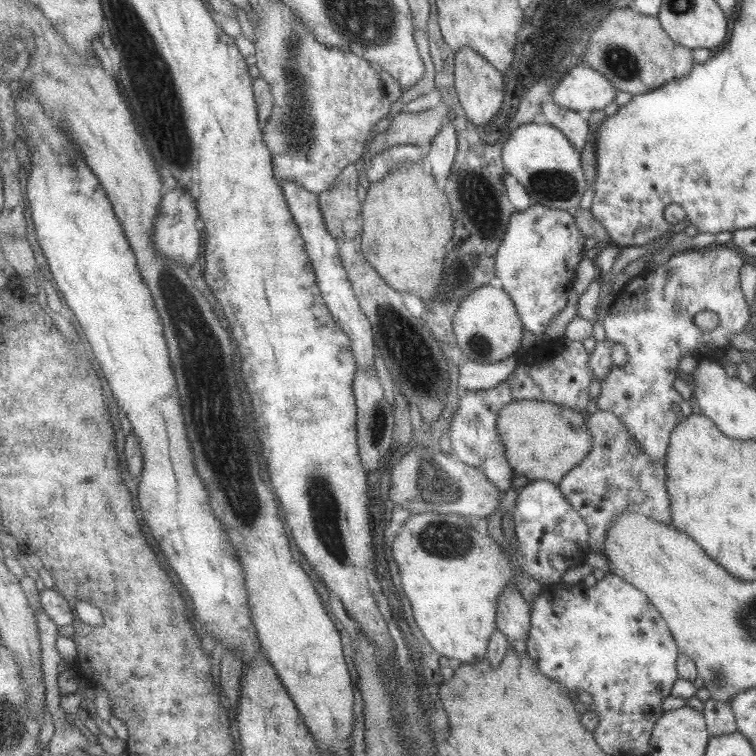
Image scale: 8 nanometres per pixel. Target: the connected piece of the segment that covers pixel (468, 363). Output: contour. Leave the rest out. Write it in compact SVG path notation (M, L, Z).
M519 356L496 363L481 364L474 360L465 360L458 370L461 391L491 390L504 383L516 371Z

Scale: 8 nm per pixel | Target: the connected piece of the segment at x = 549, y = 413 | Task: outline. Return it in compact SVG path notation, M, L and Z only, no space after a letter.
M538 399L504 406L497 423L508 461L516 469L516 474L533 481L547 480L558 484L559 479L591 451L592 435L587 427L589 416L584 410L577 411Z

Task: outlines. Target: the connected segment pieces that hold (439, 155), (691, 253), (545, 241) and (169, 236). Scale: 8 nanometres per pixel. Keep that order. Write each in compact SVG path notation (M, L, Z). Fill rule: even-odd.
M452 123L446 128L442 128L433 139L429 154L423 162L425 170L436 176L437 180L442 177L448 180L453 166L456 164L456 158L459 148L458 130Z
M719 244L689 249L674 253L654 269L645 269L641 274L629 279L623 288L613 295L608 308L609 316L602 320L602 325L606 338L623 344L628 357L625 364L613 365L599 378L599 396L593 401L597 409L611 411L621 421L628 435L640 446L649 460L657 460L659 456L664 456L669 433L678 420L691 414L689 401L683 400L671 385L676 378L675 369L679 357L691 356L712 361L715 350L725 350L725 347L730 346L730 338L736 332L748 330L749 304L739 286L739 269L745 262L745 257L738 251ZM701 310L710 310L717 314L718 326L708 332L695 329L692 318ZM671 404L677 404L679 411L673 412Z
M534 204L525 211L517 211L511 219L508 234L500 246L496 261L496 273L499 284L505 292L512 296L517 305L521 320L527 333L534 333L540 337L545 332L547 322L565 306L569 282L575 276L575 268L579 262L579 252L583 250L583 235L579 228L575 228L569 211L558 208L547 208L544 204Z
M180 185L166 191L154 228L156 230L154 241L163 258L169 258L187 268L195 266L200 261L203 234L197 228L197 220L201 218L199 209L197 201Z

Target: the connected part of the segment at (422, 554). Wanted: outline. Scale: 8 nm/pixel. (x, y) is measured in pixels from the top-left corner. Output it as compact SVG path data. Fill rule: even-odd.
M427 511L411 514L399 528L392 555L403 574L402 588L413 602L417 625L433 648L461 663L485 660L498 627L501 593L517 582L515 568L495 538L477 532L473 520L459 513Z

